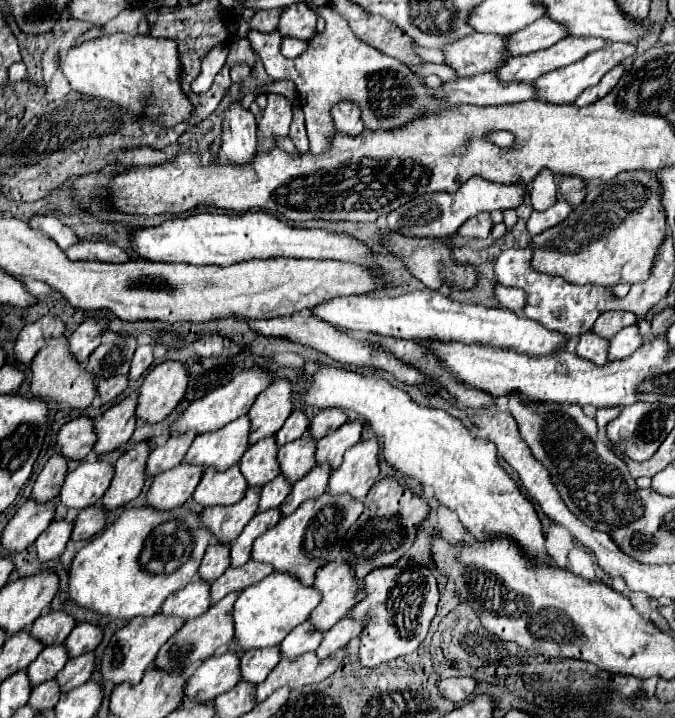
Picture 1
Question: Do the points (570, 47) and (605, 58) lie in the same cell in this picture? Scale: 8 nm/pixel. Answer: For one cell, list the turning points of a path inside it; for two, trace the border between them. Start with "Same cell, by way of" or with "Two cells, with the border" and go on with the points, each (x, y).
Two cells, with the border (555, 70), (567, 67), (572, 63), (576, 63), (576, 61), (580, 61), (580, 59), (584, 59), (586, 55), (603, 49), (607, 42)

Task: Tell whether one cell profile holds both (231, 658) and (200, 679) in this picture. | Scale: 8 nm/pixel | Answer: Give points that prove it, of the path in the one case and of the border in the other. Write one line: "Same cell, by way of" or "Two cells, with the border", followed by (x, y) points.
Same cell, by way of (216, 670)

